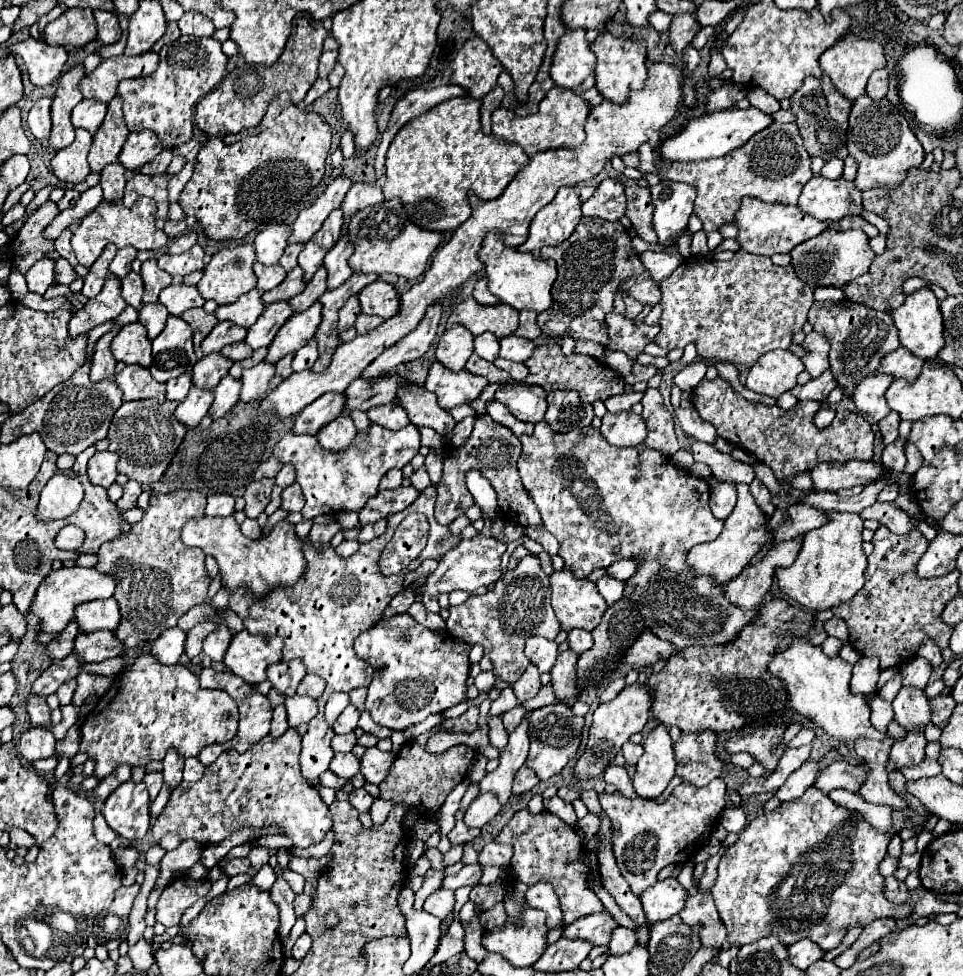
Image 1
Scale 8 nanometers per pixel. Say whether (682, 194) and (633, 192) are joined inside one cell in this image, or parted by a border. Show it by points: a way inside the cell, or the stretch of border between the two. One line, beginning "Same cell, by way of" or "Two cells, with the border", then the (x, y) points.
Two cells, with the border (650, 188), (652, 204), (654, 204), (654, 213), (652, 218), (653, 227), (656, 229), (658, 235), (658, 242)

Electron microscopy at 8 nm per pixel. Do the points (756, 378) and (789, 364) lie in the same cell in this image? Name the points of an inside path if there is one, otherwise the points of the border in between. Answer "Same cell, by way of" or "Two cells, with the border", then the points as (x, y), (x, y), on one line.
Same cell, by way of (772, 376)

